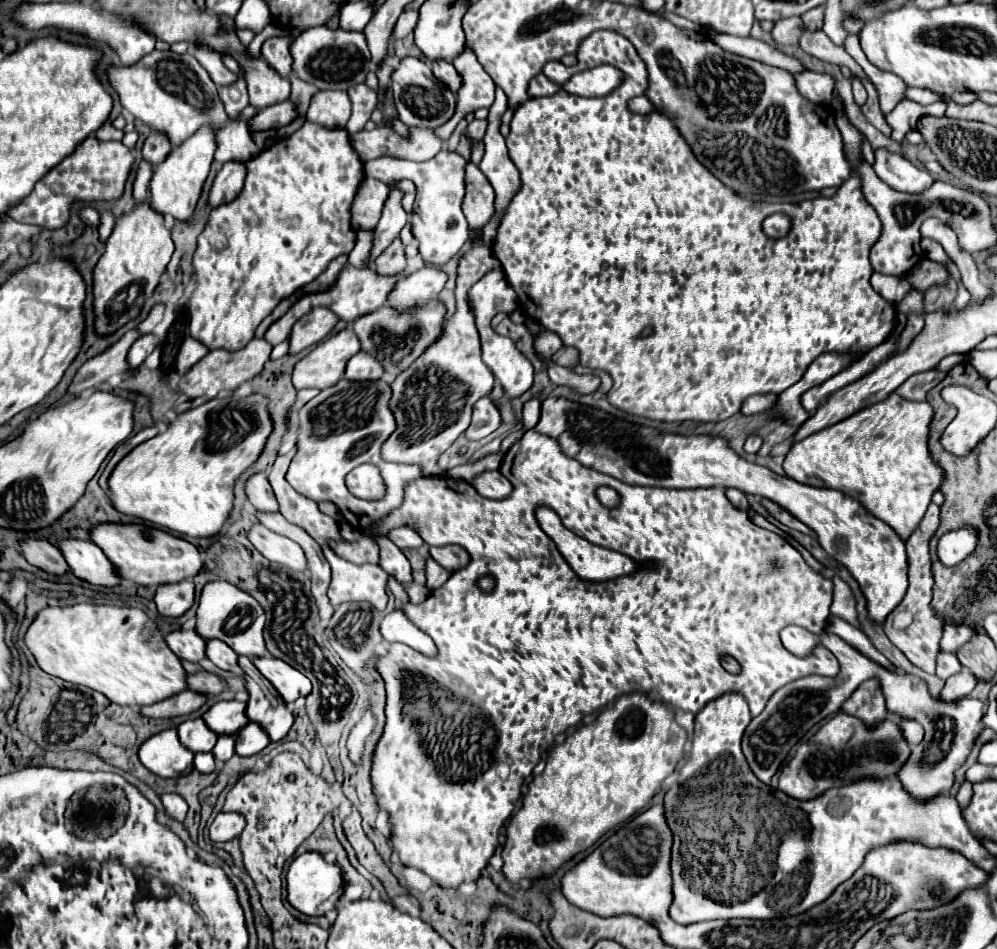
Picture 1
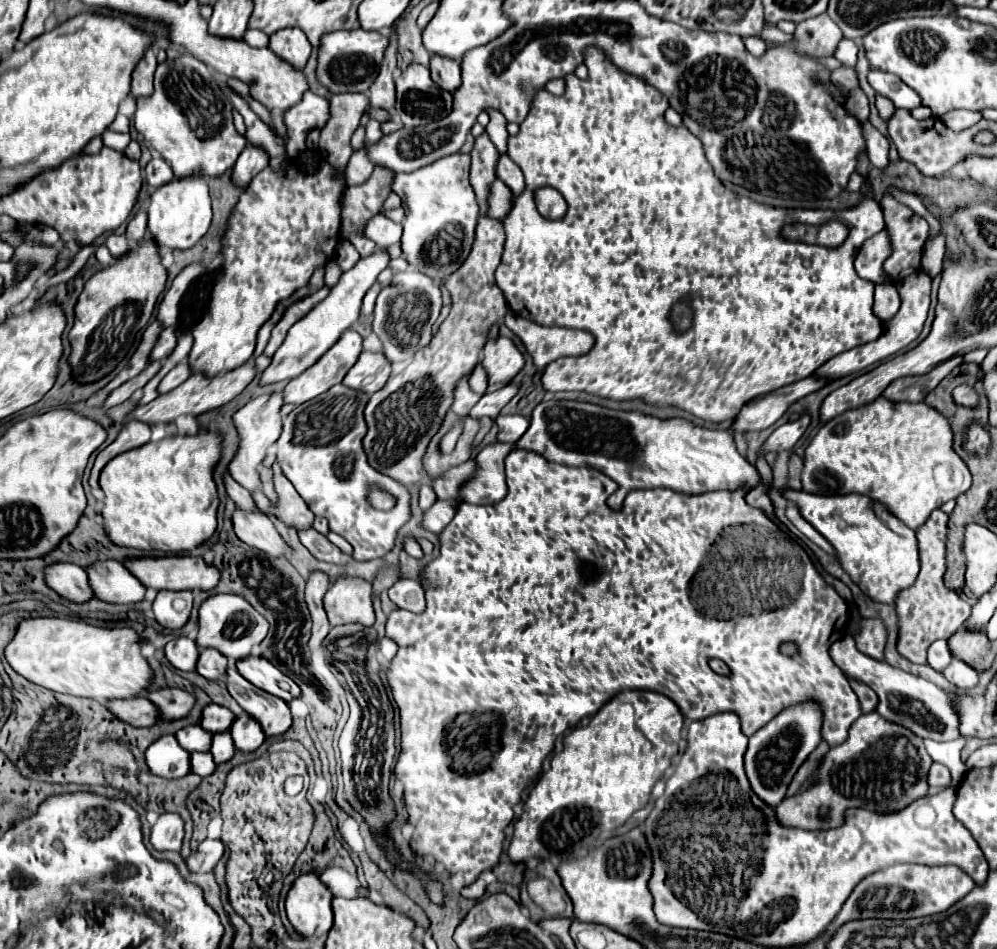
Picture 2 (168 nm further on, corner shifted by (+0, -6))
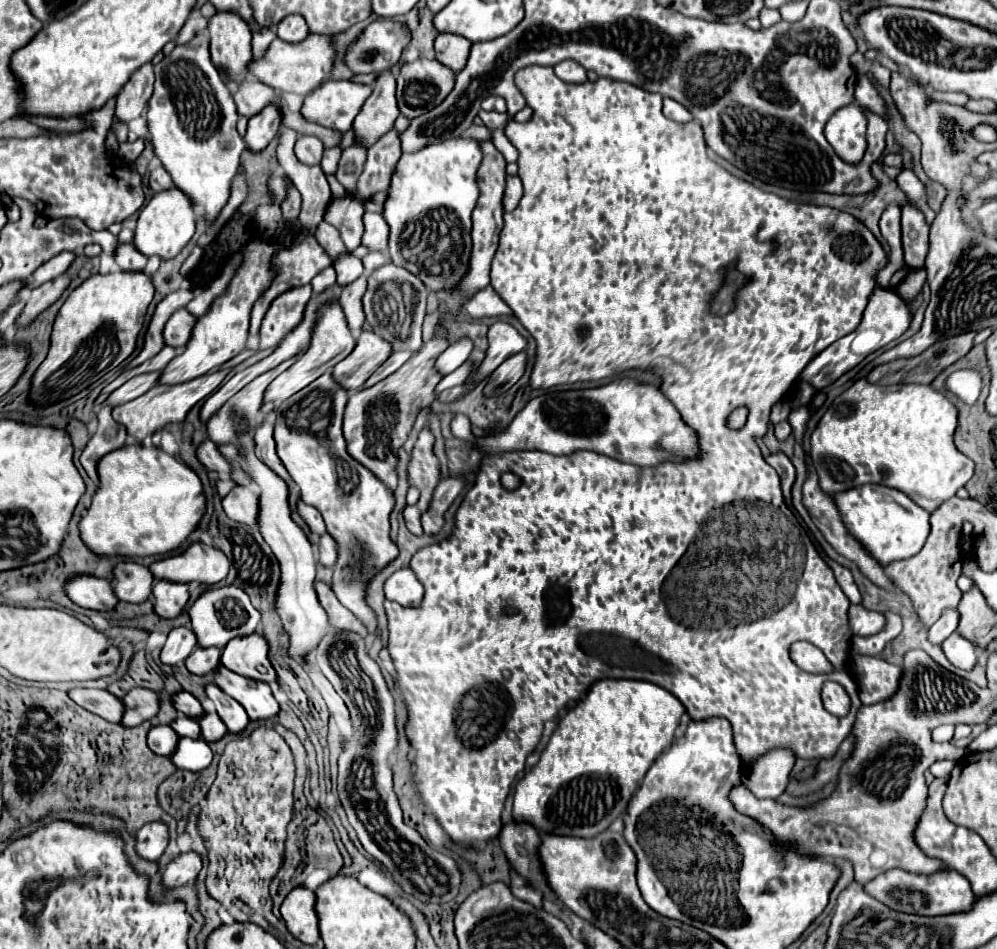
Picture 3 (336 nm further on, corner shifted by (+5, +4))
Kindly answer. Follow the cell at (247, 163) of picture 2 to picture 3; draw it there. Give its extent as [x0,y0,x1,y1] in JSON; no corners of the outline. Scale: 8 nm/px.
[243,107,281,153]

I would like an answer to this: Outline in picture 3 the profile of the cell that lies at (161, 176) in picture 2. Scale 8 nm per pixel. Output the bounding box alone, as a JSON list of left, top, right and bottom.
[149,167,173,191]

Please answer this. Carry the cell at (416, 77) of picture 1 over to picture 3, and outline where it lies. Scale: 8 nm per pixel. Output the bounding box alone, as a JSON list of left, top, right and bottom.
[397,57,455,119]

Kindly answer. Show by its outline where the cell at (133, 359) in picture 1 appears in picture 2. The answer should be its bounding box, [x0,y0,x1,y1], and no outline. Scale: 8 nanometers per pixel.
[150,327,176,361]

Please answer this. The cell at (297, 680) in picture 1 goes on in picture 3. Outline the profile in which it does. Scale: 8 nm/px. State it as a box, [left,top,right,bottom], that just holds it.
[221,633,277,683]

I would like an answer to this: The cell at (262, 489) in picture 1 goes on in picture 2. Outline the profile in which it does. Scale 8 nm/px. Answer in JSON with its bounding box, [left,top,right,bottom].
[228,393,282,491]

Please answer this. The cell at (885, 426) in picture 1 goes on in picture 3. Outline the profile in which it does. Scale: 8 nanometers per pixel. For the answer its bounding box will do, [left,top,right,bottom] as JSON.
[811,379,975,511]

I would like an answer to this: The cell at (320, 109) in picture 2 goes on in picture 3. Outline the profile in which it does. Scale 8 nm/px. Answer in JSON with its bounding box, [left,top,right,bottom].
[301,81,371,131]

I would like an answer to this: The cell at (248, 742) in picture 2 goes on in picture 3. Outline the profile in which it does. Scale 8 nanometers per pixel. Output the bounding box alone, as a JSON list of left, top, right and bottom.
[207,685,249,733]

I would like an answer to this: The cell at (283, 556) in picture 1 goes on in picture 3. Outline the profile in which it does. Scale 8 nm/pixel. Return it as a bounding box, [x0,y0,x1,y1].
[223,487,259,525]

